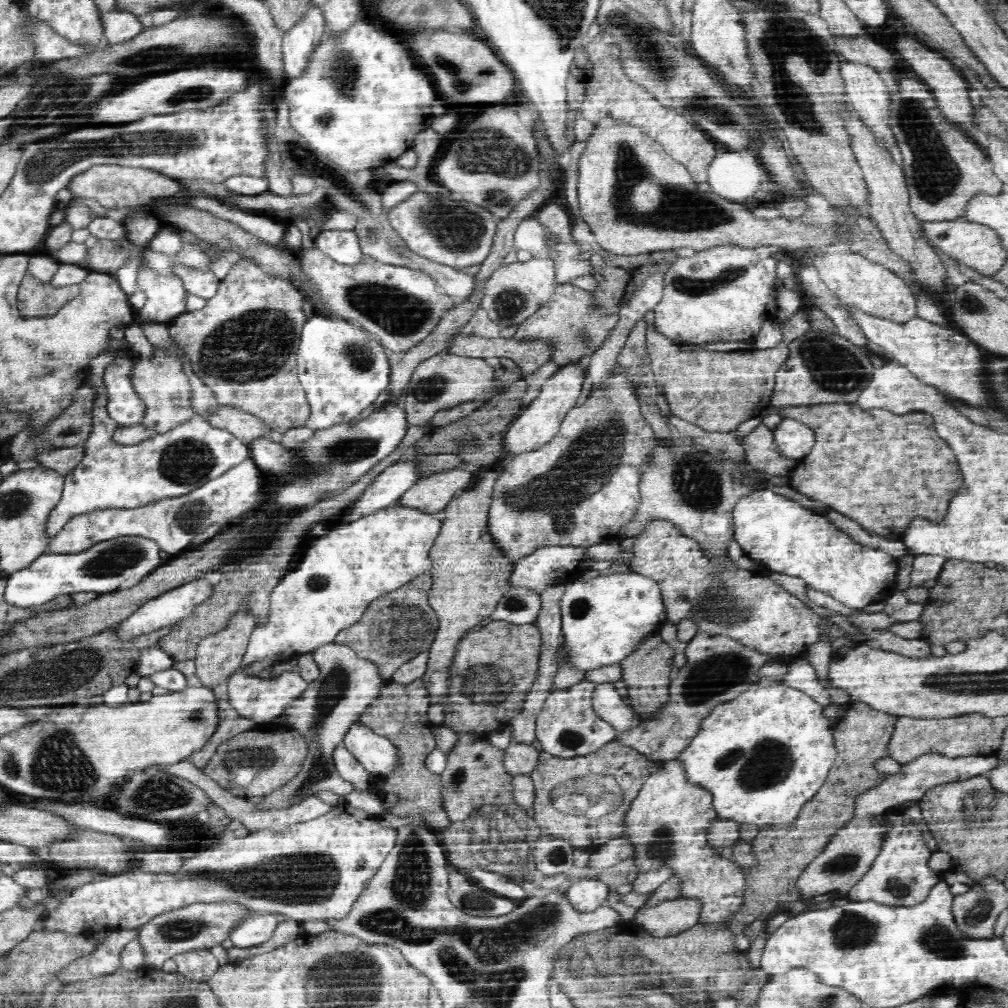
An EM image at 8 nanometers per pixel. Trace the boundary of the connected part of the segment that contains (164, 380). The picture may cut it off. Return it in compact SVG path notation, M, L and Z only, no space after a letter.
M154 347L153 355L149 359L144 359L140 356L135 358L137 359L137 364L136 368L134 368L132 383L134 389L140 394L142 401L149 408L141 424L156 429L157 434L163 434L177 428L183 422L191 420L195 416L195 411L191 400L190 379L186 377L184 365L182 365L180 357L176 355L174 347L169 349Z

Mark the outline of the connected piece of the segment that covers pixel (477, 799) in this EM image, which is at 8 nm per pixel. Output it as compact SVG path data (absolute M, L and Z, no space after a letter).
M455 731L457 743L447 754L447 765L438 776L442 780L441 801L450 822L466 820L480 806L508 804L512 807L514 800L513 776L503 765L504 751L496 748L488 738L473 732Z

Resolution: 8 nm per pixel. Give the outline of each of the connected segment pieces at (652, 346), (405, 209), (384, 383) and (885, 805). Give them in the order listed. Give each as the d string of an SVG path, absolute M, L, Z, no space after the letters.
M801 309L781 326L783 340L776 348L753 348L744 351L716 352L708 349L688 349L660 335L655 330L650 313L647 324L650 366L655 376L657 391L668 401L669 411L706 432L734 432L746 420L758 417L771 405L774 395L775 375L787 359L788 344L810 329L807 311Z
M416 192L398 203L387 214L391 230L402 238L414 254L424 256L435 263L466 268L484 262L494 244L497 224L495 217L477 204L454 196L432 198L430 194Z
M318 314L308 318L302 326L296 356L298 378L311 409L307 428L314 432L353 420L389 388L391 365L384 350L375 334L346 319Z
M938 753L922 754L922 756L914 758L912 762L903 765L901 764L901 772L897 774L889 774L880 786L869 788L864 794L858 795L853 816L856 818L871 816L880 817L884 812L899 808L900 804L906 802L906 800L919 801L929 788L938 786L938 784L944 784L956 780L966 780L972 776L981 775L984 772L992 770L992 768L996 768L999 761L1000 760L995 754L956 756L950 758Z

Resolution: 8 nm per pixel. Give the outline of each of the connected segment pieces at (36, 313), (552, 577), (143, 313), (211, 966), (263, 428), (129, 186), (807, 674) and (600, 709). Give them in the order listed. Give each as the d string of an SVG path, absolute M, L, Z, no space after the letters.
M27 272L16 292L19 315L27 319L54 316L65 304L76 298L79 292L80 283L58 288Z
M548 547L533 551L524 559L514 561L510 587L526 585L541 594L548 586L571 582L577 573L589 569L593 558L586 551L586 547Z
M145 268L137 270L138 290L147 296L145 305L130 322L136 324L169 324L186 311L186 287L176 276L157 276Z
M208 949L175 955L177 972L196 982L206 982L220 968L217 958Z
M218 405L208 416L210 424L234 434L244 445L252 445L258 438L269 437L271 429L256 416L236 407Z
M94 165L86 172L74 176L67 189L76 197L96 200L104 208L126 208L151 204L154 200L174 197L182 193L178 181L147 168L123 167L120 165Z
M807 660L794 661L789 664L786 676L780 679L785 686L801 690L811 696L823 708L832 703L830 693L820 683L815 668Z
M605 683L595 686L591 693L592 707L602 720L609 721L617 734L632 729L635 724L633 708L624 702L614 684Z

